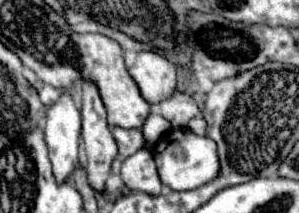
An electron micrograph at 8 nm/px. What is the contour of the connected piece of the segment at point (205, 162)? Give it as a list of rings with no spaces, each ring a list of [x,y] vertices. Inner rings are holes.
[[[174,129],[162,137],[168,137],[168,141],[166,139],[158,141],[158,145],[154,147],[154,161],[160,181],[164,185],[168,185],[174,191],[188,191],[212,181],[218,175],[220,165],[218,165],[216,143],[212,139],[194,135],[188,129]]]

